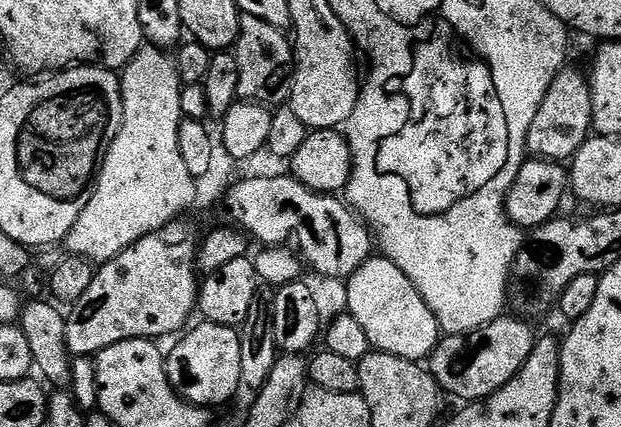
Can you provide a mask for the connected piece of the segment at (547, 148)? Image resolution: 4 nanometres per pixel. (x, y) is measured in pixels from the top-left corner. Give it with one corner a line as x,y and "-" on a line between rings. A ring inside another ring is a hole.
571,66
565,67
554,78
534,122
530,122
527,151
541,160
557,162
571,161
576,151
590,138
592,126
592,86
587,75
575,72

